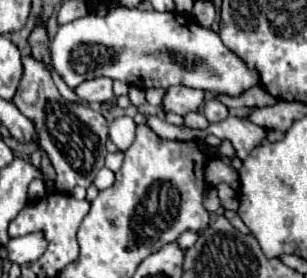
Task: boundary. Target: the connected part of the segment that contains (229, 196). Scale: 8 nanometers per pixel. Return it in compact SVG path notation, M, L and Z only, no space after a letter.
M220 182L216 188L218 188L218 196L220 196L220 200L222 200L222 206L224 206L224 208L230 208L230 210L238 210L236 192L234 192L226 182Z

